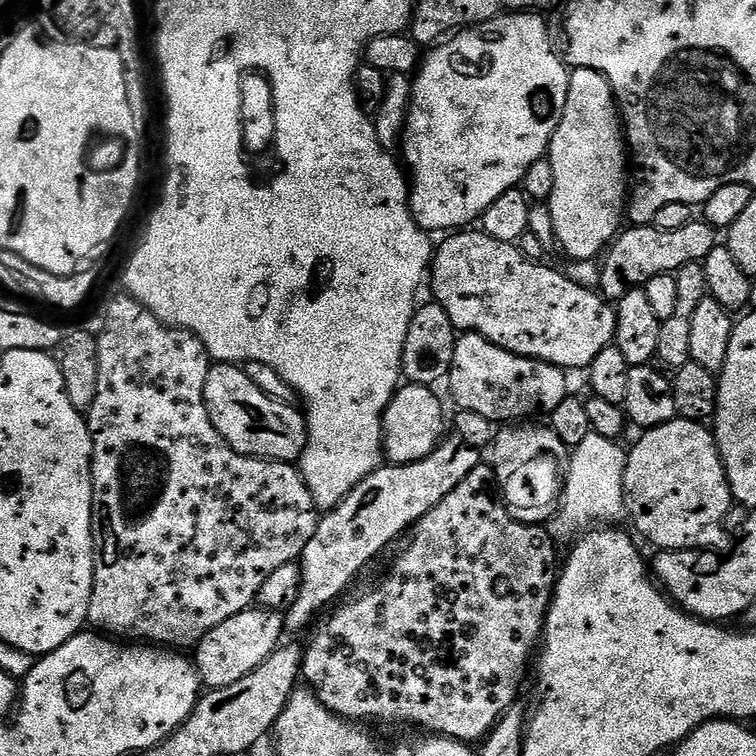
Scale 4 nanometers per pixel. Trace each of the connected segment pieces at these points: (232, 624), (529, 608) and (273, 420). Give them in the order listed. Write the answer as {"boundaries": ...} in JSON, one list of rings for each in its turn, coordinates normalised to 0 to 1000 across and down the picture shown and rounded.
{"boundaries":[[[[343,802],[327,804],[310,812],[310,817],[299,817],[294,828],[283,828],[283,833],[265,845],[257,858],[259,888],[276,911],[310,907],[310,902],[325,897],[325,892],[347,881],[347,876],[372,856],[374,841],[378,841],[378,832],[372,811],[356,810]]],[[[649,616],[622,622],[619,631],[606,643],[601,643],[601,648],[590,653],[590,659],[585,659],[585,664],[574,669],[574,675],[565,677],[544,700],[545,716],[540,725],[530,728],[529,737],[520,743],[519,762],[511,763],[499,778],[489,779],[483,788],[476,788],[462,799],[451,798],[443,806],[446,810],[423,832],[417,832],[418,843],[402,857],[399,899],[411,910],[421,929],[431,934],[431,939],[437,939],[443,947],[451,947],[454,952],[467,955],[488,952],[492,958],[541,958],[545,963],[557,963],[557,970],[593,974],[598,979],[611,979],[624,987],[649,972],[663,950],[676,937],[684,935],[687,926],[683,925],[688,921],[688,909],[698,894],[698,877],[702,873],[705,877],[717,852],[720,820],[730,799],[730,784],[735,782],[738,741],[735,746],[735,720],[730,716],[729,706],[720,700],[724,697],[713,692],[696,693],[679,681],[653,639],[655,632]]],[[[307,479],[282,480],[272,495],[270,530],[283,569],[288,569],[292,579],[315,601],[335,603],[339,608],[392,611],[402,599],[402,591],[407,583],[407,558],[403,546],[398,541],[396,545],[396,538],[354,525],[331,503],[321,485]]]]}

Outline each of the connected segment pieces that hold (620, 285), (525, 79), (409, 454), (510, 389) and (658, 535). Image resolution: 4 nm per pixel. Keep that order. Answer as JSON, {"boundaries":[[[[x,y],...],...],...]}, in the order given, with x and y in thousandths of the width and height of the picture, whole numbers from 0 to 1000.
{"boundaries":[[[[926,288],[917,290],[915,295],[897,304],[876,304],[866,299],[827,300],[798,340],[799,361],[794,365],[792,385],[800,397],[817,399],[836,381],[857,376],[860,368],[893,362],[910,349],[925,349],[937,340],[939,331],[950,327],[947,312],[948,303]]],[[[694,13],[692,16],[679,16],[676,19],[668,19],[664,21],[656,21],[651,26],[644,26],[636,32],[623,33],[612,40],[604,41],[602,46],[597,50],[589,52],[586,56],[578,57],[575,62],[570,65],[571,69],[560,75],[558,83],[554,86],[553,94],[549,97],[548,104],[545,107],[545,134],[540,142],[540,160],[534,168],[534,184],[532,187],[532,202],[534,201],[533,216],[537,218],[538,226],[542,229],[542,269],[545,271],[545,286],[550,291],[552,296],[561,303],[562,307],[567,310],[575,310],[575,307],[582,307],[581,310],[593,310],[599,304],[614,304],[624,296],[636,290],[643,278],[648,278],[648,272],[653,272],[653,267],[659,267],[659,262],[664,262],[664,257],[669,257],[669,251],[684,247],[692,239],[696,225],[701,225],[701,220],[706,220],[706,214],[721,210],[726,205],[730,184],[733,177],[738,172],[738,167],[743,161],[743,146],[749,146],[749,124],[751,123],[751,103],[754,99],[753,91],[749,89],[742,70],[737,67],[733,62],[733,48],[725,44],[725,37],[720,33],[720,26],[704,13]]],[[[536,507],[508,544],[508,597],[520,615],[546,614],[563,606],[589,581],[587,534],[563,508]]],[[[612,440],[604,448],[602,483],[612,487],[611,500],[603,508],[607,538],[618,545],[631,545],[652,561],[688,558],[696,549],[698,553],[706,553],[704,550],[709,548],[728,550],[754,521],[747,488],[681,471],[630,440]]],[[[896,553],[856,567],[848,577],[852,578],[837,590],[836,598],[833,593],[829,599],[831,610],[825,618],[825,660],[837,696],[873,728],[947,728],[954,724],[951,720],[962,721],[966,704],[960,689],[971,663],[943,567],[923,556]]]]}

